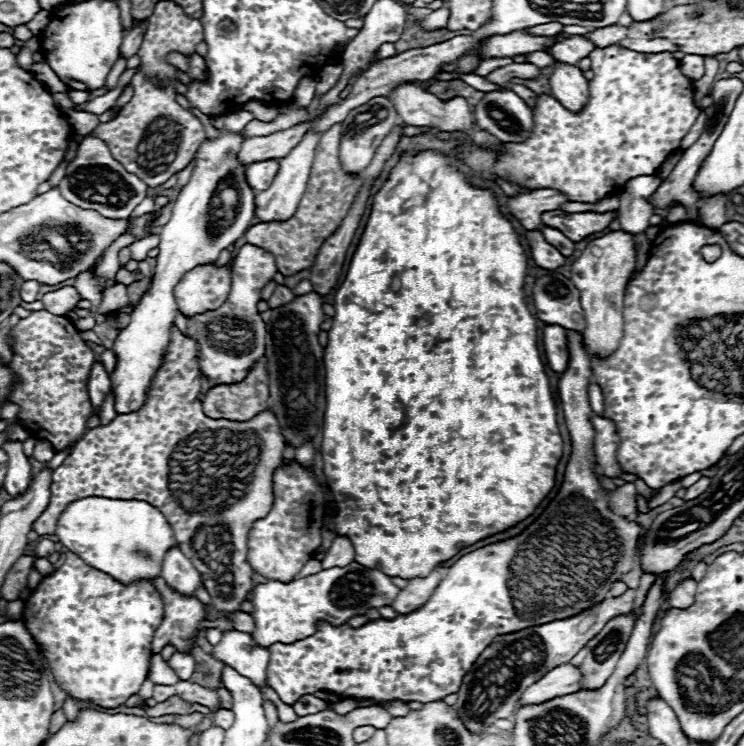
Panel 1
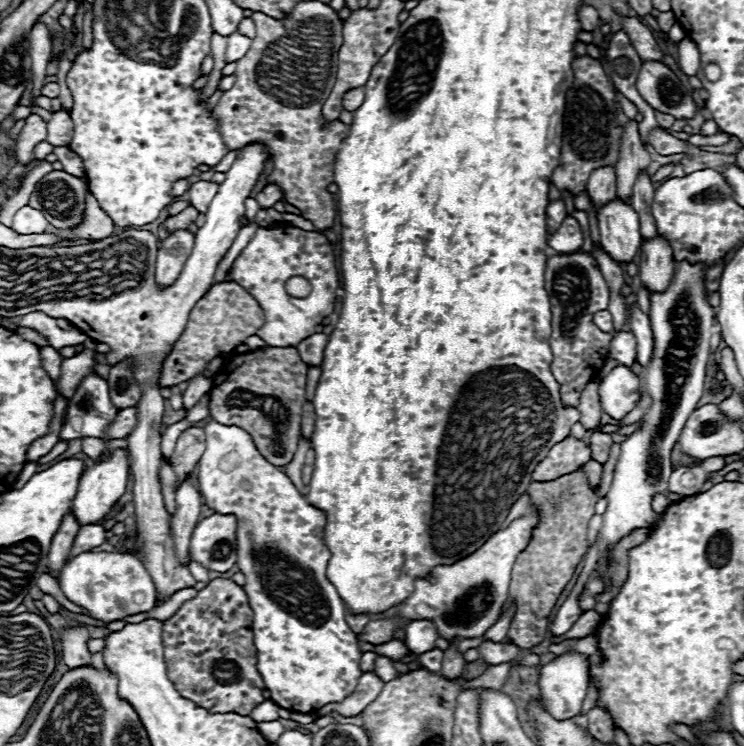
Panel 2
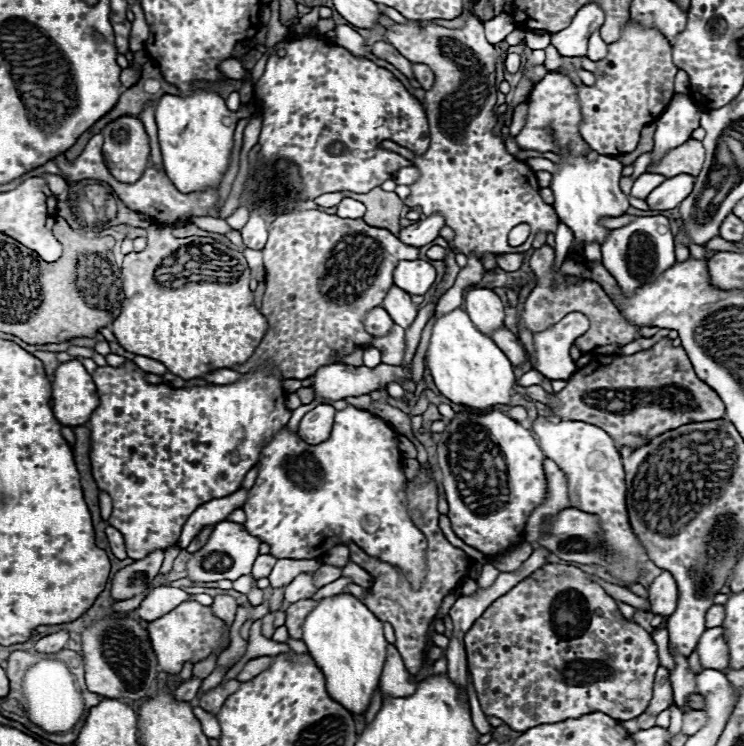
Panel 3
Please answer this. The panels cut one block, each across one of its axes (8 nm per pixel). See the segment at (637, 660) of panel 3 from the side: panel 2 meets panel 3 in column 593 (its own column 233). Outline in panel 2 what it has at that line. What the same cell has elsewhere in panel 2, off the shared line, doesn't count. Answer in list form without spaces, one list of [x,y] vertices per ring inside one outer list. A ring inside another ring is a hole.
[[[214,578],[206,588],[198,592],[196,598],[182,604],[182,608],[164,622],[162,630],[164,644],[164,662],[166,672],[176,690],[194,704],[208,708],[210,712],[240,712],[240,716],[248,716],[256,704],[264,702],[264,682],[256,668],[258,656],[254,648],[252,634],[252,608],[248,604],[248,596],[242,586],[238,586],[232,578]]]

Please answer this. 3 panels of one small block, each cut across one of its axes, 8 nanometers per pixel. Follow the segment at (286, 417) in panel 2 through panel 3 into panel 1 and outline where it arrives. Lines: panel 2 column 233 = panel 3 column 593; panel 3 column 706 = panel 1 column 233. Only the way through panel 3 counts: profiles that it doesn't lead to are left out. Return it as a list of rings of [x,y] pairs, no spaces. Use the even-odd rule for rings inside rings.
[[[258,362],[242,382],[210,388],[202,400],[202,406],[208,418],[244,422],[262,412],[268,406],[268,400],[268,368]]]

